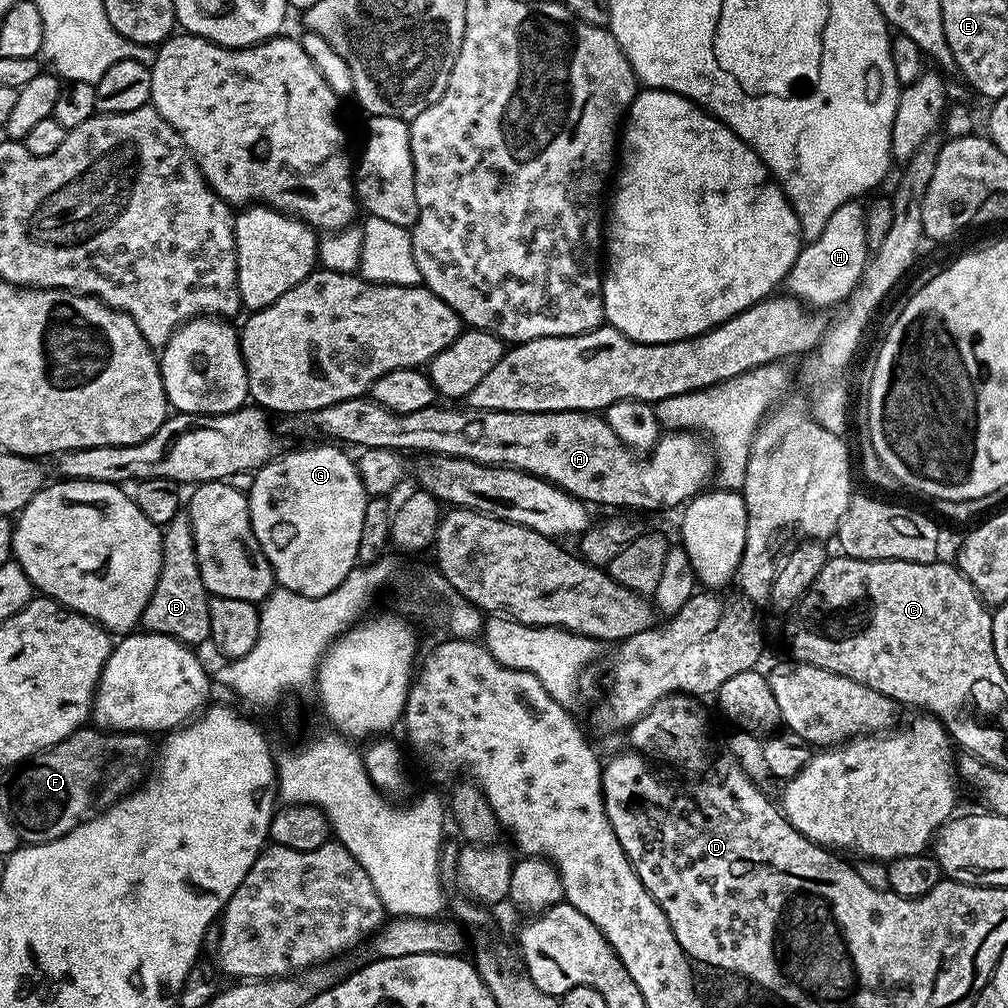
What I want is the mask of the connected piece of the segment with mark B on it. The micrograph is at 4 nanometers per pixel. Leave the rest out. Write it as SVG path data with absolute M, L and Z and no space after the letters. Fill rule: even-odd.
M187 515L174 517L162 528L162 570L154 594L140 615L143 631L169 636L179 644L197 646L207 645L211 634L210 610L208 602L210 593L202 582L200 567L196 561L196 543L192 537L192 524Z

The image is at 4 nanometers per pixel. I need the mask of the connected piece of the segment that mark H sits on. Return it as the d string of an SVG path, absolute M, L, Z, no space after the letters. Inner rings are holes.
M851 200L838 206L838 210L830 214L830 222L826 222L822 234L818 234L816 240L809 240L801 247L798 258L786 277L787 291L795 299L813 309L825 310L824 308L830 307L831 304L839 305L847 301L851 296L870 259L864 225L866 208L862 205L860 200Z

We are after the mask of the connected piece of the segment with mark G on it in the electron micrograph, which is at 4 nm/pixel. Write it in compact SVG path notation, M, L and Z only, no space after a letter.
M320 442L317 444L320 444L317 448L300 448L297 452L286 453L285 456L284 453L277 455L275 460L265 464L263 468L253 475L252 489L246 493L248 497L248 513L252 519L252 529L266 554L266 558L270 562L275 583L281 588L290 590L294 594L302 594L306 598L322 598L322 594L330 594L330 590L334 590L334 586L338 586L338 582L342 582L342 578L346 578L346 574L350 574L350 570L357 567L360 559L358 542L362 542L362 518L366 518L366 506L370 499L362 486L362 478L356 469L355 459L351 455L348 457L344 453L347 451L335 443Z

